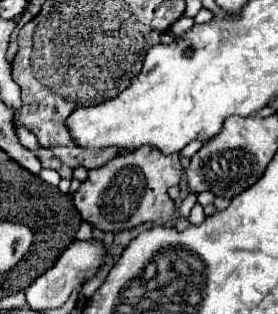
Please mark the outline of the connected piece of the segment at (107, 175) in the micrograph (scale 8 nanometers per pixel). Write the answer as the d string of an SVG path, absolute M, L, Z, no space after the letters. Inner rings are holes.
M144 146L90 170L88 178L74 194L74 206L86 222L104 232L130 230L146 222L166 224L176 214L176 206L168 196L168 188L180 184L180 180L182 166L178 154L164 154L158 148Z

